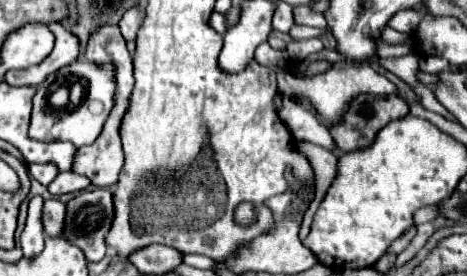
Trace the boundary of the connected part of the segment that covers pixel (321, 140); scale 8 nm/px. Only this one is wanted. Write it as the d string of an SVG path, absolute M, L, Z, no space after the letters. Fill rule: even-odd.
M277 97L277 109L281 113L281 119L285 119L285 123L289 125L291 135L295 139L305 139L309 143L315 143L315 145L339 155L339 149L335 145L335 141L331 139L329 129L323 127L311 111L307 113L305 107L295 105L295 101L291 97Z

